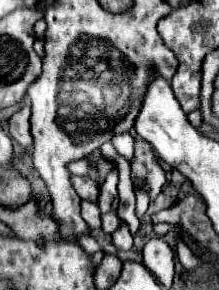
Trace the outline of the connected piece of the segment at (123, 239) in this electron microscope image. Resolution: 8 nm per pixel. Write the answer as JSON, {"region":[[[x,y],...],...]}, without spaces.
{"region":[[[122,222],[120,228],[112,232],[112,242],[118,250],[130,250],[132,248],[132,234],[130,234],[130,228],[126,222]]]}

